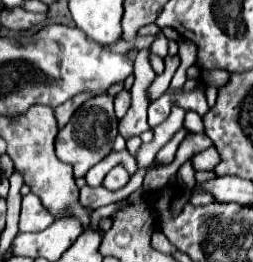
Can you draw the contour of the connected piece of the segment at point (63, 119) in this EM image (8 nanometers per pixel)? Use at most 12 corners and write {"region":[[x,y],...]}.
{"region":[[89,95],[59,105],[55,109],[59,129],[69,123],[73,113]]}

